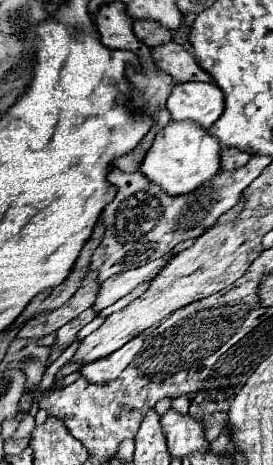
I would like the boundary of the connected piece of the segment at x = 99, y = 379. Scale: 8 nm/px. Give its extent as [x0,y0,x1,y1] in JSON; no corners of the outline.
[80,336,144,384]

